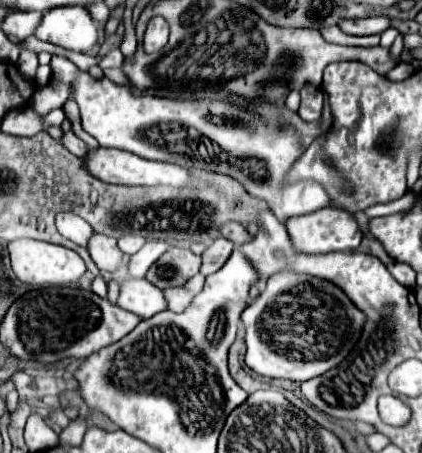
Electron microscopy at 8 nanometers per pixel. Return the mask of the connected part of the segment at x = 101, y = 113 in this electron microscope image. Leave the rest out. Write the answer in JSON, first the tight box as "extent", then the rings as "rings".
{"extent":[31,55,331,223],"rings":[[[53,55],[51,67],[41,65],[37,69],[37,83],[45,85],[41,93],[37,91],[31,99],[31,105],[39,115],[49,113],[49,109],[57,107],[57,103],[63,107],[63,103],[73,97],[81,109],[83,129],[95,137],[101,147],[131,151],[155,161],[179,163],[187,169],[209,169],[231,175],[251,195],[265,199],[281,223],[287,223],[289,217],[307,215],[331,205],[323,187],[319,187],[319,183],[311,183],[311,179],[293,185],[283,183],[291,163],[295,163],[295,159],[303,153],[295,131],[289,127],[267,127],[247,111],[235,115],[235,105],[225,97],[183,101],[153,95],[135,97],[127,87],[121,87],[107,77],[93,79],[85,71],[79,71],[69,59],[59,55]]]}

